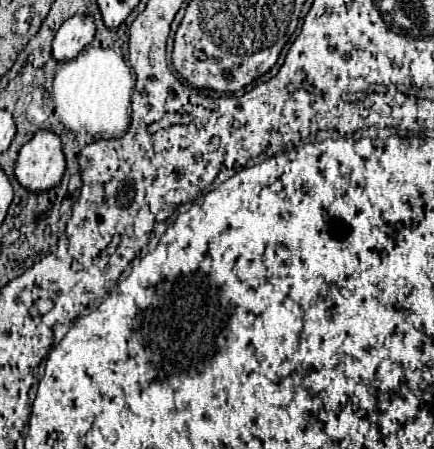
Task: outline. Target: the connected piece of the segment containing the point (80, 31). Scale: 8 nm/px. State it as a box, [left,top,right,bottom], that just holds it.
[52,16,96,62]

